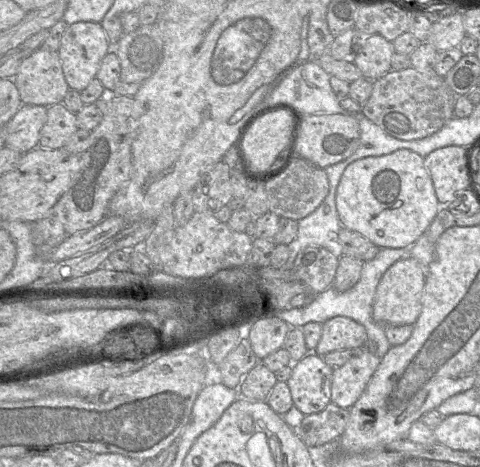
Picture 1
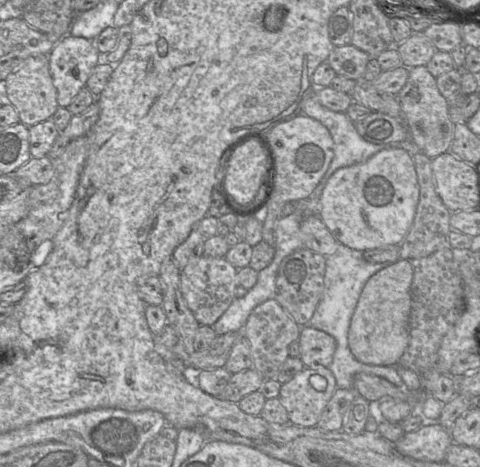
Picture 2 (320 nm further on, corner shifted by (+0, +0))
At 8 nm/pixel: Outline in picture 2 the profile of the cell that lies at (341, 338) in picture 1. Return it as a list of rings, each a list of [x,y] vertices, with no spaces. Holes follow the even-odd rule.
[[[300,326],[300,359],[310,369],[329,368],[336,351],[336,340],[324,331]]]

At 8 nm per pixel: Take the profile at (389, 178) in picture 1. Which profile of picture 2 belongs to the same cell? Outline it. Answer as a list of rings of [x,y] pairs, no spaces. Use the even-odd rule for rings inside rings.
[[[401,148],[383,149],[366,161],[337,169],[320,196],[319,217],[333,237],[358,251],[400,245],[411,228],[419,202],[419,184],[412,154]]]

